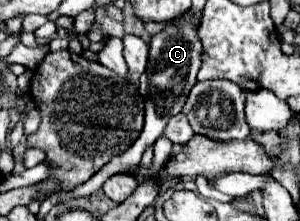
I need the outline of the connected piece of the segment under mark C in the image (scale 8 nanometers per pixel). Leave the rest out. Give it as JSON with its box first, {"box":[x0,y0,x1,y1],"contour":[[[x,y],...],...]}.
{"box":[60,16,201,203],"contour":[[[195,16],[185,26],[177,26],[177,24],[169,22],[169,24],[165,24],[165,28],[159,34],[155,34],[151,38],[151,42],[149,42],[149,46],[151,46],[149,66],[147,66],[145,74],[141,76],[141,82],[139,82],[139,94],[145,100],[145,126],[143,126],[139,138],[123,154],[119,154],[111,162],[107,162],[107,166],[101,172],[97,172],[89,182],[85,182],[85,184],[77,186],[73,192],[69,192],[65,198],[60,200],[60,203],[65,203],[69,201],[69,198],[75,198],[75,196],[89,196],[95,190],[99,190],[109,176],[135,170],[141,162],[143,152],[149,146],[153,146],[155,140],[163,134],[169,118],[173,118],[175,114],[179,114],[183,110],[185,100],[187,100],[193,84],[197,84],[197,72],[201,68],[201,58],[199,58],[201,42],[199,42],[197,32],[195,32],[195,28],[199,26],[199,20],[201,18]]]}

